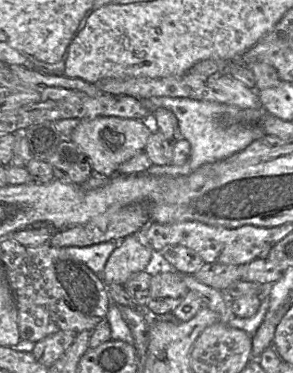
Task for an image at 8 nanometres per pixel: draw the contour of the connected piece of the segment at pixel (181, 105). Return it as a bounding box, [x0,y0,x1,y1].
[142,97,265,173]

